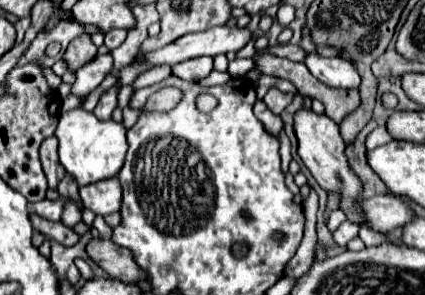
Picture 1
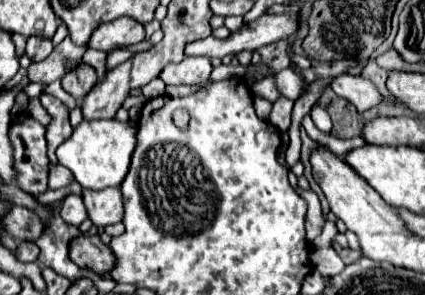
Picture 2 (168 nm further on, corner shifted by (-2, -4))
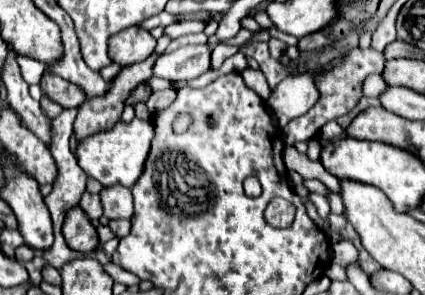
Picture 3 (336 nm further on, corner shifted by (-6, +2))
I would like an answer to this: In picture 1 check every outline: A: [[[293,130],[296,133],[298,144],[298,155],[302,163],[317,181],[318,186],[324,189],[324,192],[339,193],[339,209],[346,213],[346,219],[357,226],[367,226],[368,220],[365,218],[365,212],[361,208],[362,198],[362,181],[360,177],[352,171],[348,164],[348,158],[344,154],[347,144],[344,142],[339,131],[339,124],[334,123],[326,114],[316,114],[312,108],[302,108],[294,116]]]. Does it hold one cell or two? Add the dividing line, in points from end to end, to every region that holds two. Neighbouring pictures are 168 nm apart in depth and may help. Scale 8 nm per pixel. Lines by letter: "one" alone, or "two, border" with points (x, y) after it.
A: one

